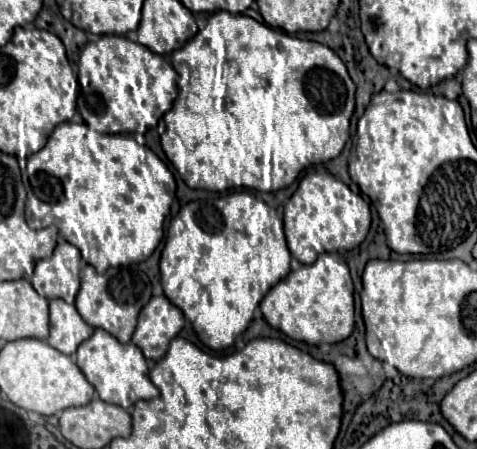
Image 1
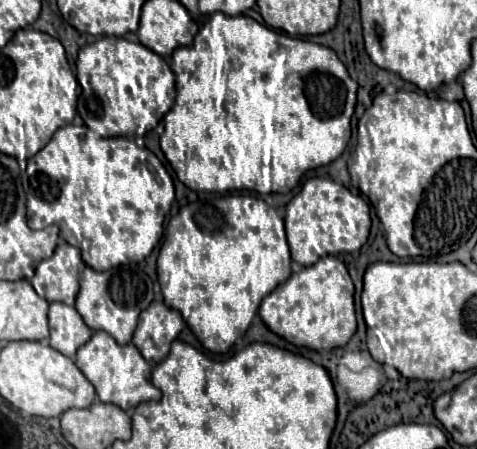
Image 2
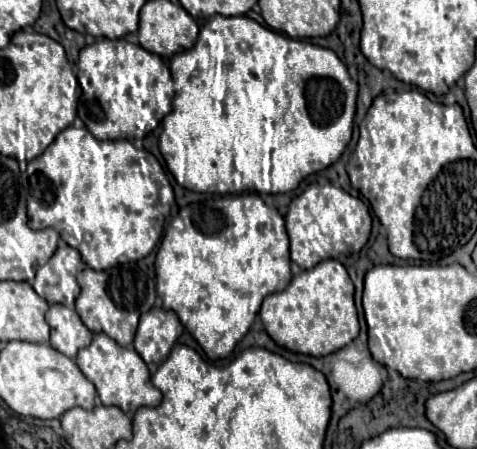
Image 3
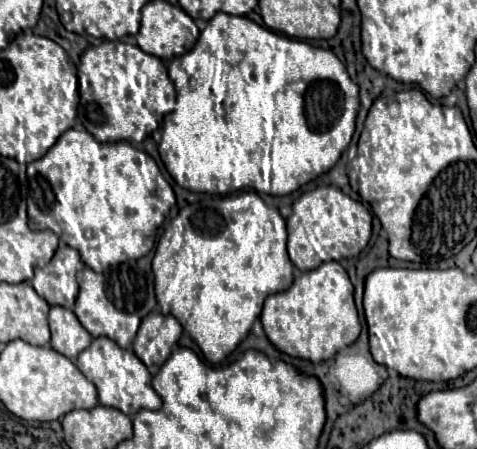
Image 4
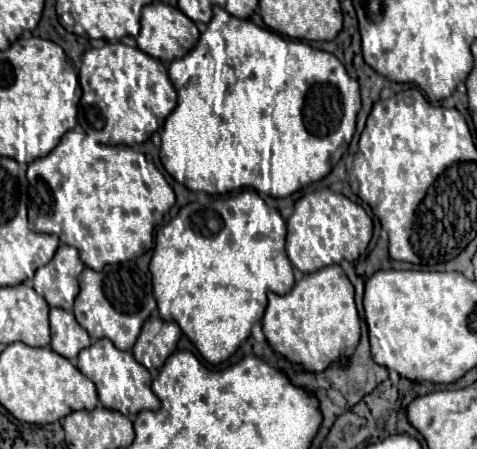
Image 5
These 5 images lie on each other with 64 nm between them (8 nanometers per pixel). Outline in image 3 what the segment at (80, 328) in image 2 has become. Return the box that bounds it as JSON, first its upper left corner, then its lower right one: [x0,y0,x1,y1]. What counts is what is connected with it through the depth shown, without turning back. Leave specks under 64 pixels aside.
[46,304,94,360]

